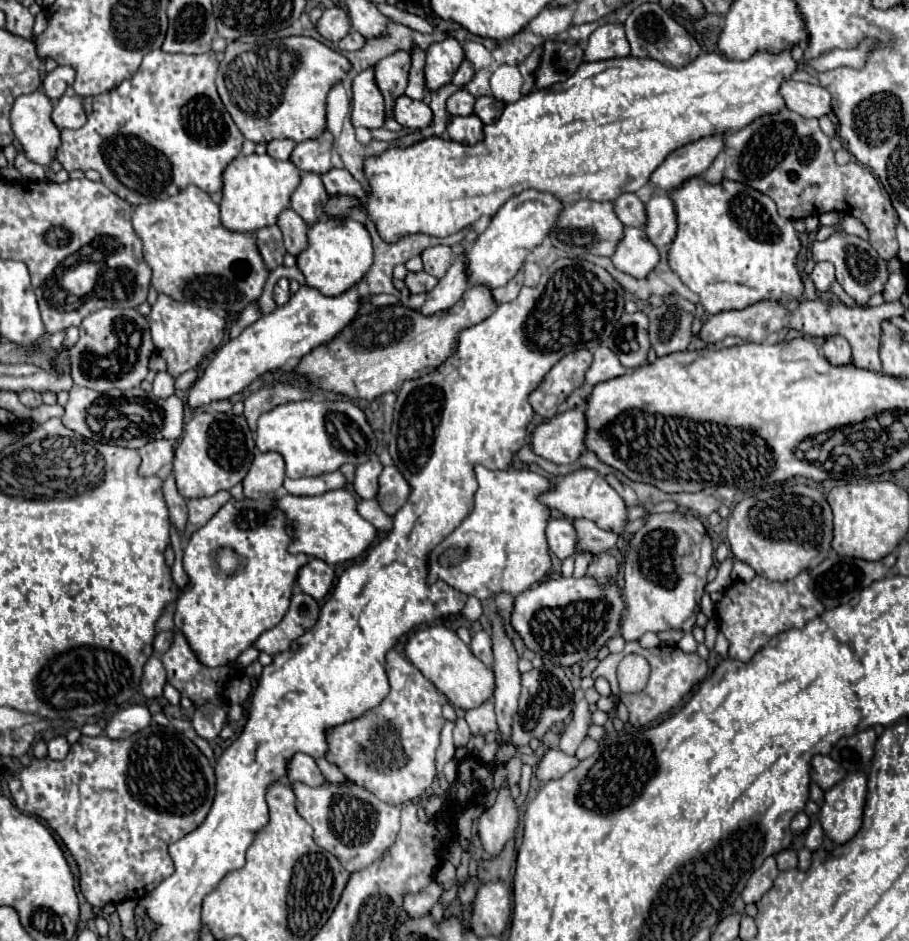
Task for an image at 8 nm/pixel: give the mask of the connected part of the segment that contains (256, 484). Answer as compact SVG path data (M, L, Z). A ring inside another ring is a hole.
M258 453L248 475L244 477L244 495L248 499L258 499L262 495L274 493L282 487L284 477L284 459L280 453Z

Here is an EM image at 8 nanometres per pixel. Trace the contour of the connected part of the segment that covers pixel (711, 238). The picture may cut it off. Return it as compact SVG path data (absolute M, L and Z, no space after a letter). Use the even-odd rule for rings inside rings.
M694 177L672 191L672 201L678 213L678 235L668 263L682 283L700 297L706 313L746 309L764 299L788 305L804 293L796 267L798 231L792 219L778 215L776 203L768 195L726 179L720 185L710 185Z

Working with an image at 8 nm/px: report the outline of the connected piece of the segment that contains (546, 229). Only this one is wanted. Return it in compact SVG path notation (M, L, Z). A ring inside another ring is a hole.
M526 189L520 195L508 199L498 213L492 217L488 229L478 237L470 251L466 251L468 277L478 285L488 285L492 289L506 285L524 265L524 253L532 251L536 245L544 241L544 237L552 231L558 221L564 205L552 193L540 193L534 189Z

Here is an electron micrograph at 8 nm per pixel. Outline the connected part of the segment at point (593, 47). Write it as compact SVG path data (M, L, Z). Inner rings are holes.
M606 23L590 35L584 51L584 61L604 61L628 55L630 55L630 43L626 39L624 25Z

